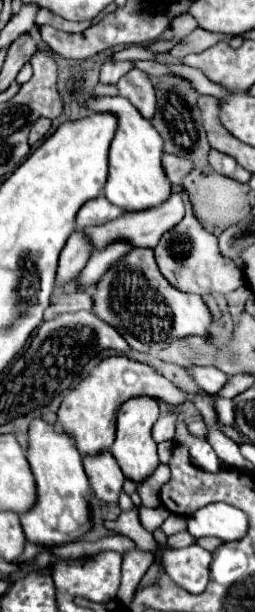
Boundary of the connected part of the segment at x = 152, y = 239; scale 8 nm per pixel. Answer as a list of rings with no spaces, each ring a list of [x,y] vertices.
[[[177,191],[169,197],[169,201],[165,201],[161,207],[153,207],[153,209],[145,209],[145,211],[139,211],[139,213],[127,213],[127,215],[121,215],[119,219],[113,219],[109,223],[103,223],[99,227],[87,227],[85,233],[89,235],[91,243],[95,249],[103,249],[107,243],[111,243],[113,239],[125,239],[129,243],[133,243],[135,247],[147,247],[147,249],[155,249],[161,235],[169,229],[173,229],[181,219],[185,217],[185,203],[183,203],[183,193]]]

